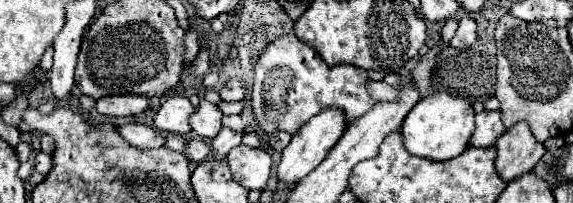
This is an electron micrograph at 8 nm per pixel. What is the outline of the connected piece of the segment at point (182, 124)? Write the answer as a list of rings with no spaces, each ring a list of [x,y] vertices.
[[[171,95],[155,115],[155,127],[167,133],[185,135],[191,131],[189,115],[195,111],[185,95]]]

